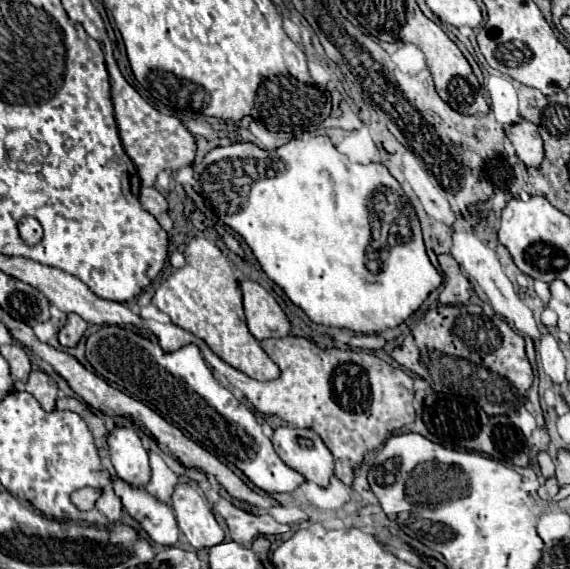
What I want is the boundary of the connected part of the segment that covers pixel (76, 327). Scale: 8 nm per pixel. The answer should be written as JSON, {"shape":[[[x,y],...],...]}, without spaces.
{"shape":[[[68,314],[68,320],[66,320],[64,328],[62,328],[60,334],[58,334],[60,346],[62,346],[62,348],[72,348],[72,346],[76,346],[76,344],[80,342],[80,338],[84,336],[86,328],[88,328],[88,324],[86,324],[80,316]]]}

